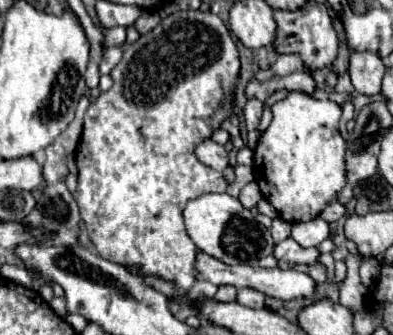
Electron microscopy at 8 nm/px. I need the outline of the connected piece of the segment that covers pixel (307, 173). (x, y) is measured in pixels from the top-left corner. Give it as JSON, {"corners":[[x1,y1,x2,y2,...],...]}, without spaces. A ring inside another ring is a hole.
{"corners":[[291,92,273,108,273,120,255,148,255,182,263,198,285,222,309,222,327,204,337,202,337,194,347,184,345,150,339,134,341,106,333,100,313,100,309,94]]}

